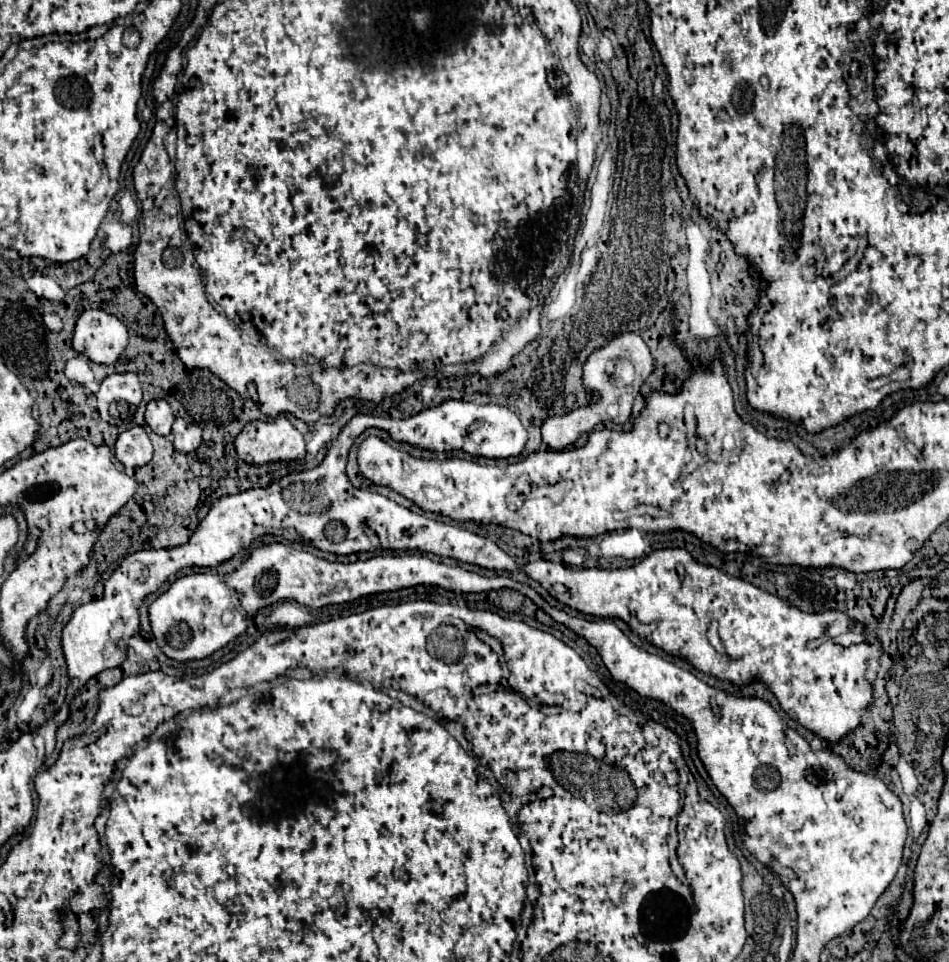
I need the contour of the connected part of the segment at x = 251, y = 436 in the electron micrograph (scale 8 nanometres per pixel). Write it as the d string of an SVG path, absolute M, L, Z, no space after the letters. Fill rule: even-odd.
M285 417L249 423L235 439L235 449L249 465L303 459L307 453L303 435Z

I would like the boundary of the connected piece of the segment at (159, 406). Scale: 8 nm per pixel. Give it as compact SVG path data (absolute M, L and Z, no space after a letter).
M149 401L145 409L145 423L159 435L169 435L175 415L167 401Z

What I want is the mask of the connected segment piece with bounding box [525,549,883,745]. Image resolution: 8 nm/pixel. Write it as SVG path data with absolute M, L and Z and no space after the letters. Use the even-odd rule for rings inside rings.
M661 549L661 551L653 551L653 553L647 555L641 563L637 563L637 565L633 565L633 567L627 567L627 569L615 569L615 571L607 571L607 569L569 569L569 567L565 567L565 565L561 565L561 563L551 563L551 561L539 559L539 561L535 561L535 563L525 565L525 573L527 573L531 579L539 581L539 583L591 583L591 615L595 615L595 617L617 617L617 619L623 619L625 623L629 623L629 619L635 615L641 623L653 623L653 627L655 627L653 633L645 637L647 643L651 643L651 645L655 645L655 647L661 647L665 653L671 653L671 655L675 655L675 657L679 657L679 659L685 659L685 661L691 663L695 669L699 669L699 671L703 671L703 673L707 673L707 675L713 675L713 677L717 677L717 679L721 679L721 681L729 681L729 683L733 683L733 685L737 685L737 687L743 687L743 685L747 685L747 683L751 683L751 681L761 681L761 683L765 683L765 685L769 687L769 691L777 697L781 709L783 709L793 721L797 721L797 723L803 725L805 729L813 731L817 737L825 739L825 741L831 743L831 745L833 745L833 743L839 743L847 733L851 733L853 729L857 729L859 723L861 723L863 713L865 713L867 707L873 703L873 685L871 685L871 681L869 681L869 677L867 677L869 661L879 661L879 657L883 655L881 641L879 641L875 635L867 633L867 631L865 631L859 623L855 623L849 615L845 615L845 613L841 613L841 611L835 611L835 609L823 611L823 613L805 613L805 611L799 611L799 607L787 603L787 599L781 599L781 597L777 597L777 595L771 595L771 593L767 593L767 591L763 591L763 589L759 589L759 587L755 587L755 585L751 585L751 583L747 583L747 581L743 581L743 579L739 579L739 577L731 577L731 575L727 575L727 573L715 569L715 567L707 567L707 565L697 563L685 549ZM853 631L863 631L863 633L869 635L869 637L867 637L865 641L861 641L861 643L843 645L843 643L841 643L841 635L853 633Z

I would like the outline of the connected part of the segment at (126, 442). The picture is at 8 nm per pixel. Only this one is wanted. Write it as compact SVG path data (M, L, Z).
M143 427L123 431L115 443L115 457L125 467L143 467L153 457L153 445Z

